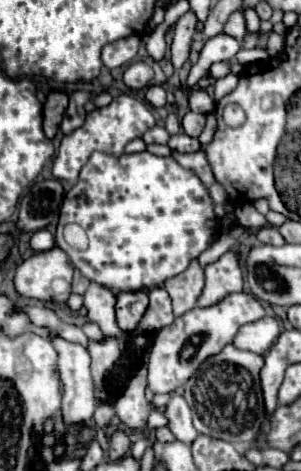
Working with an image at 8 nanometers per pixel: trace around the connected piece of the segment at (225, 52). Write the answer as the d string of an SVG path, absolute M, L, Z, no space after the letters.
M218 34L218 36L210 38L210 40L204 44L198 62L192 66L192 70L190 70L190 74L188 74L186 83L183 85L184 91L187 92L193 86L196 86L196 82L198 82L202 76L208 74L208 68L210 68L212 62L220 62L220 60L228 62L228 60L232 60L232 58L238 54L238 50L240 50L240 42L234 40L232 36Z

